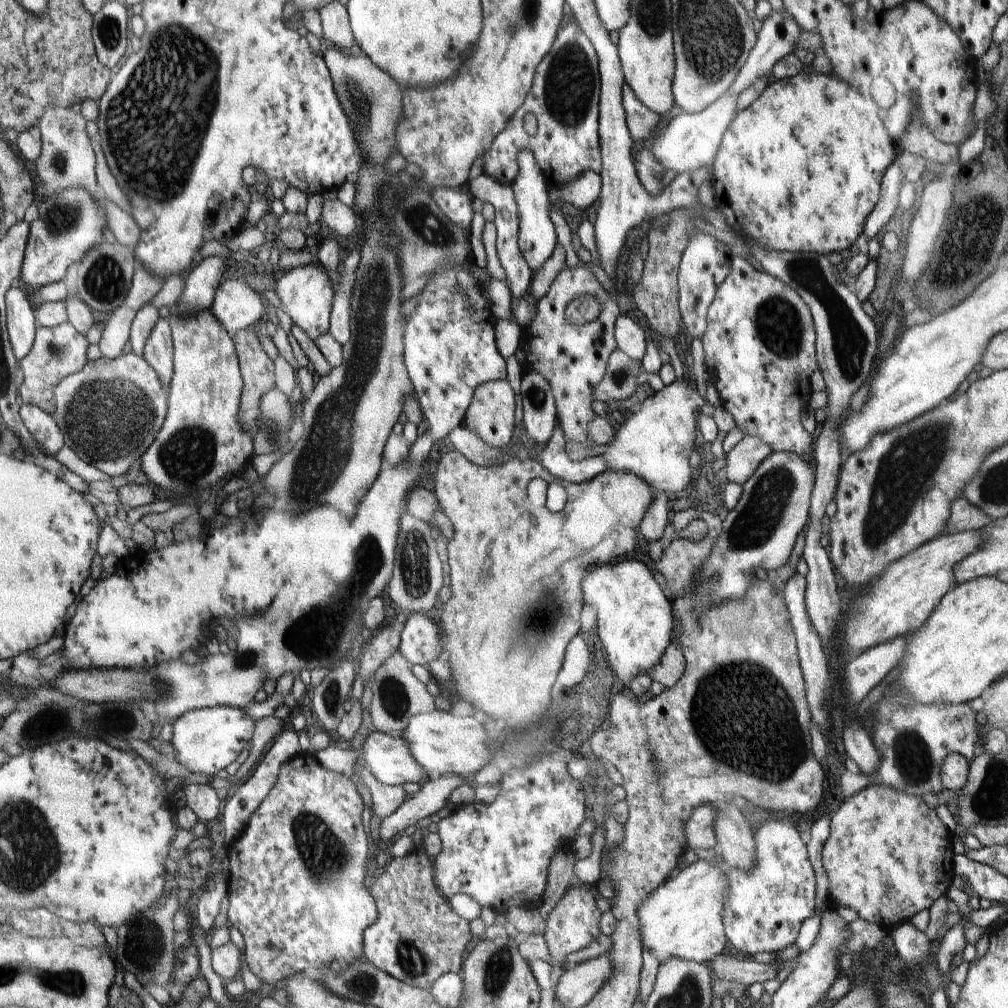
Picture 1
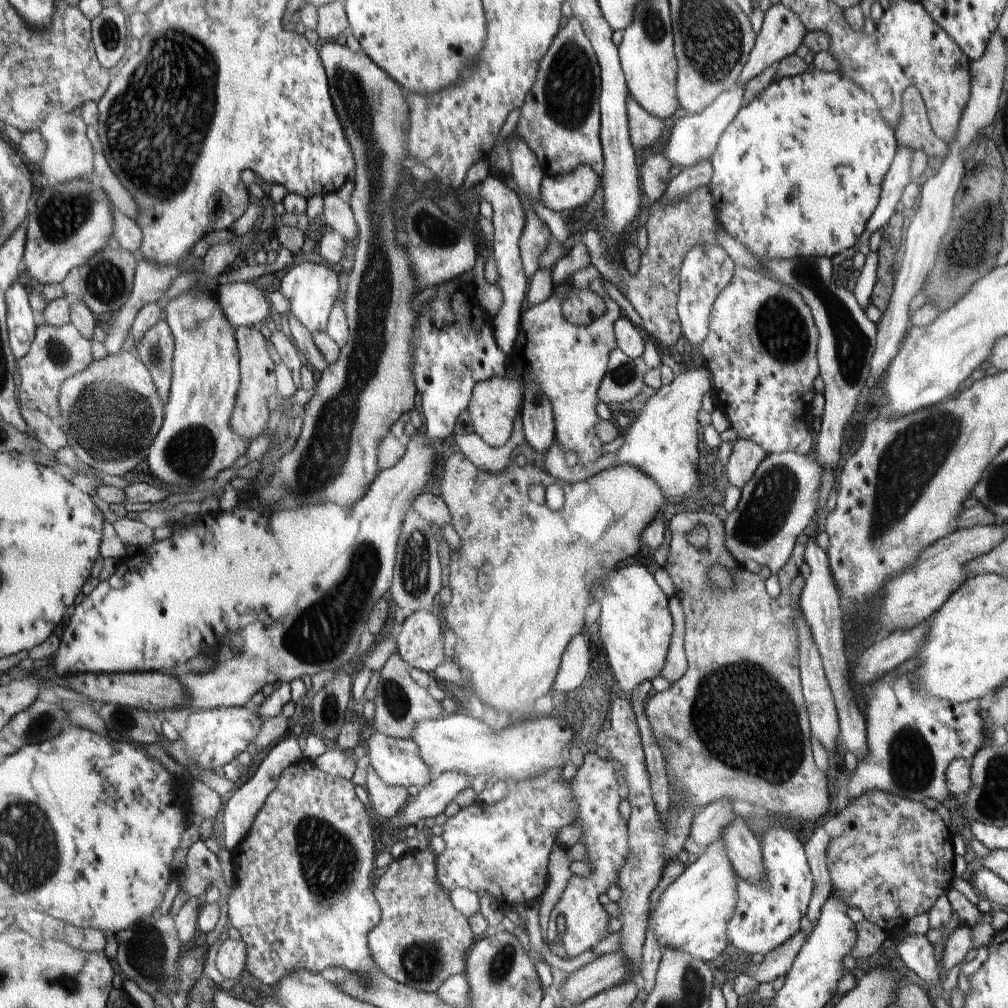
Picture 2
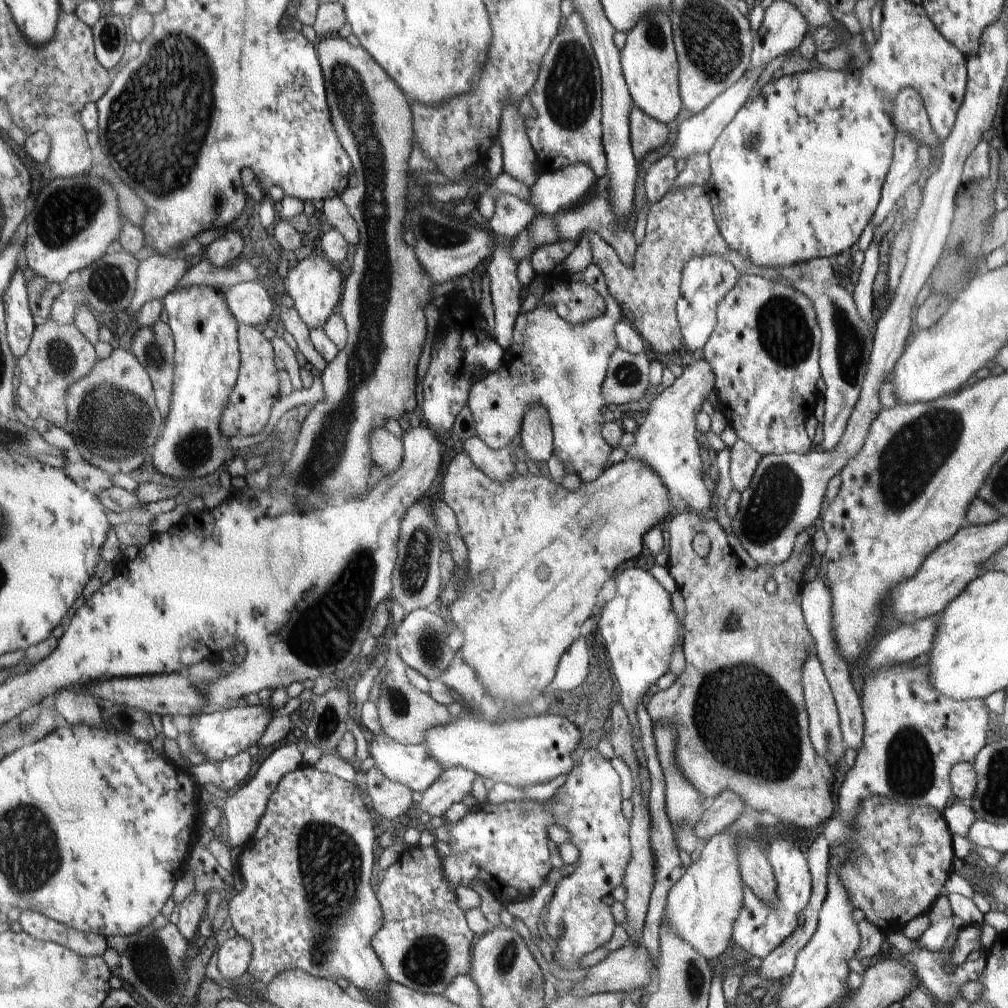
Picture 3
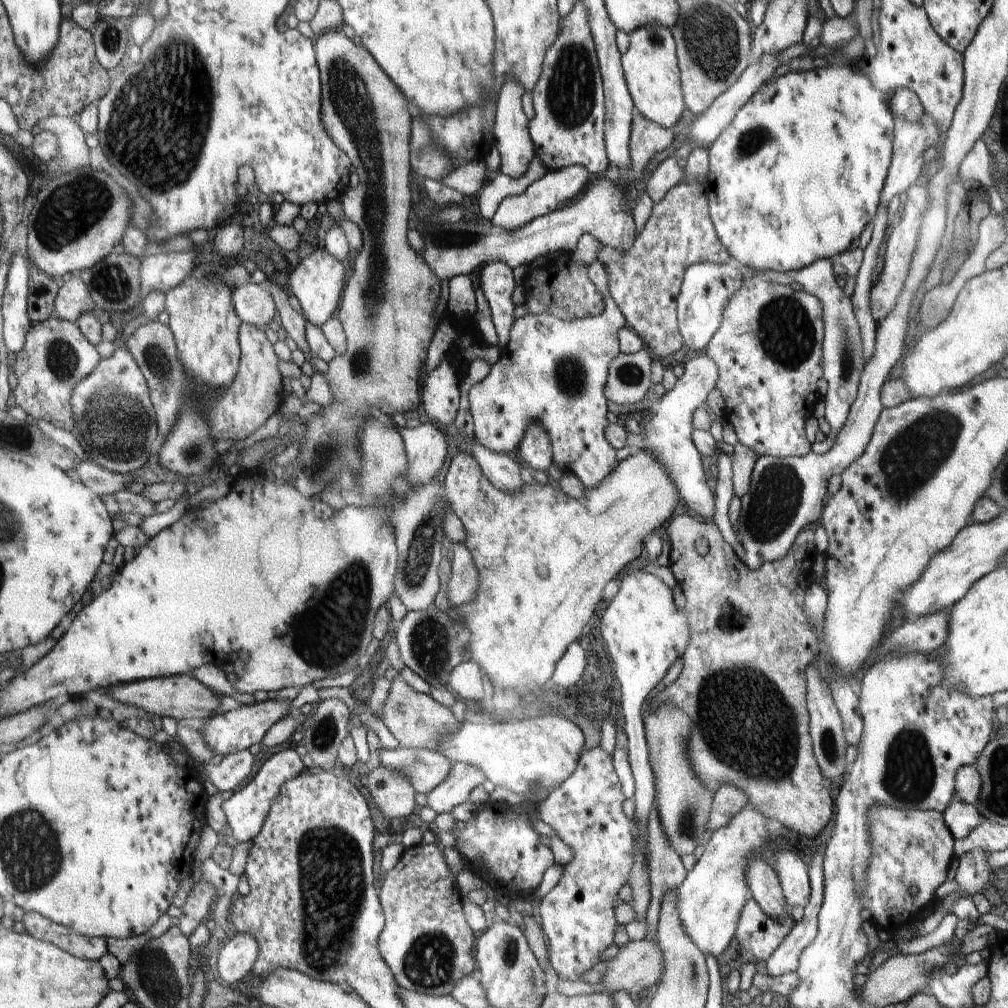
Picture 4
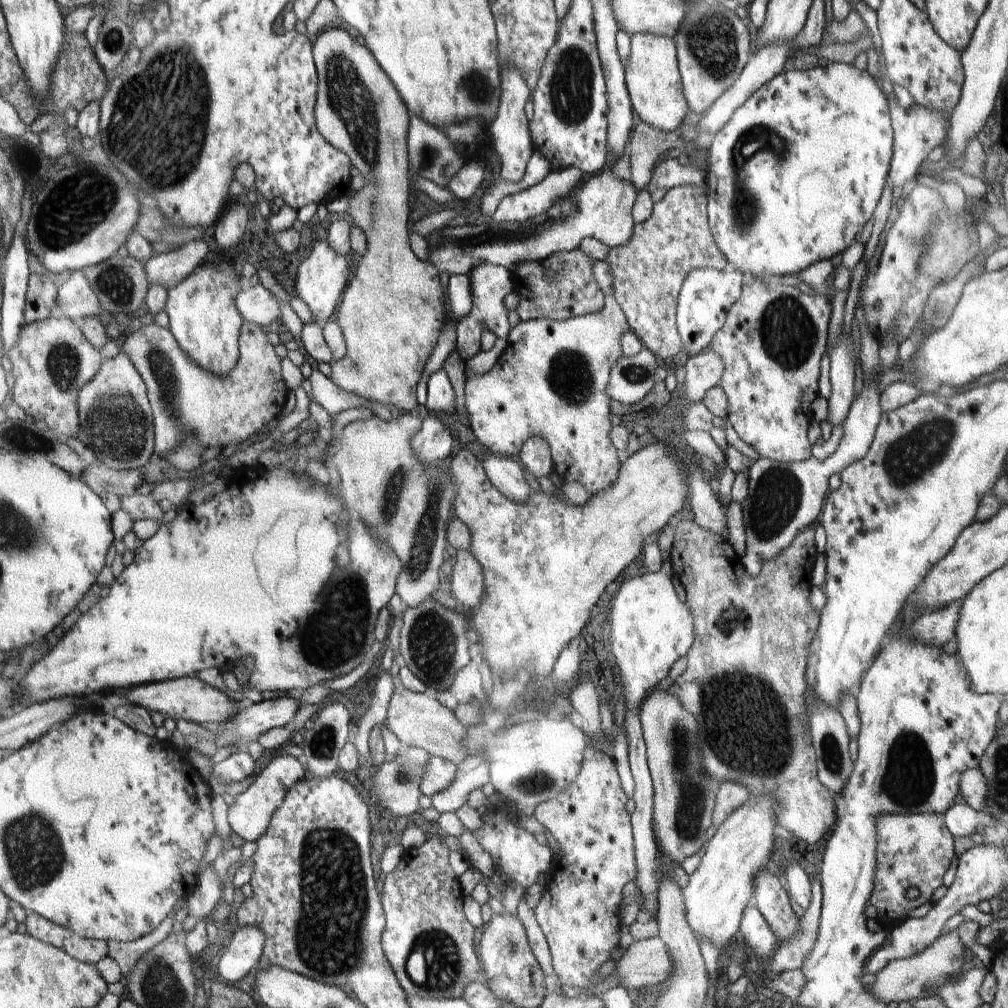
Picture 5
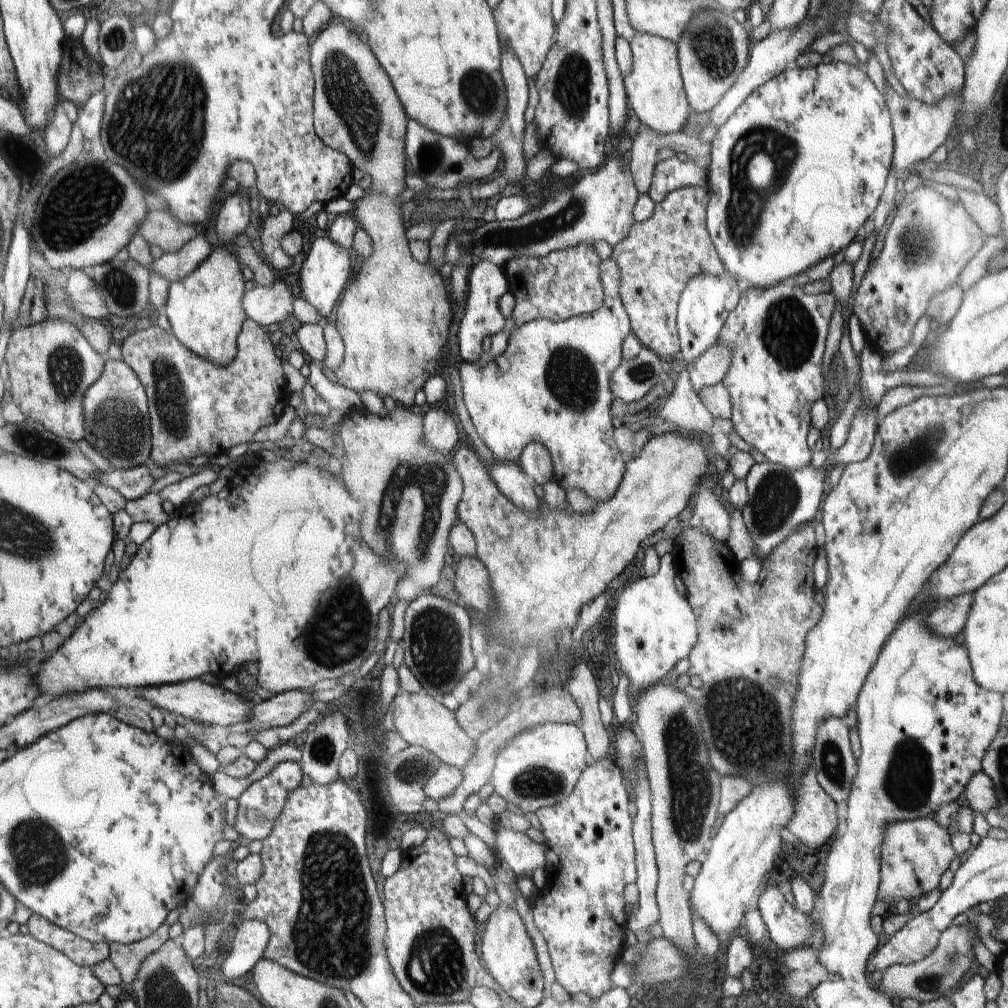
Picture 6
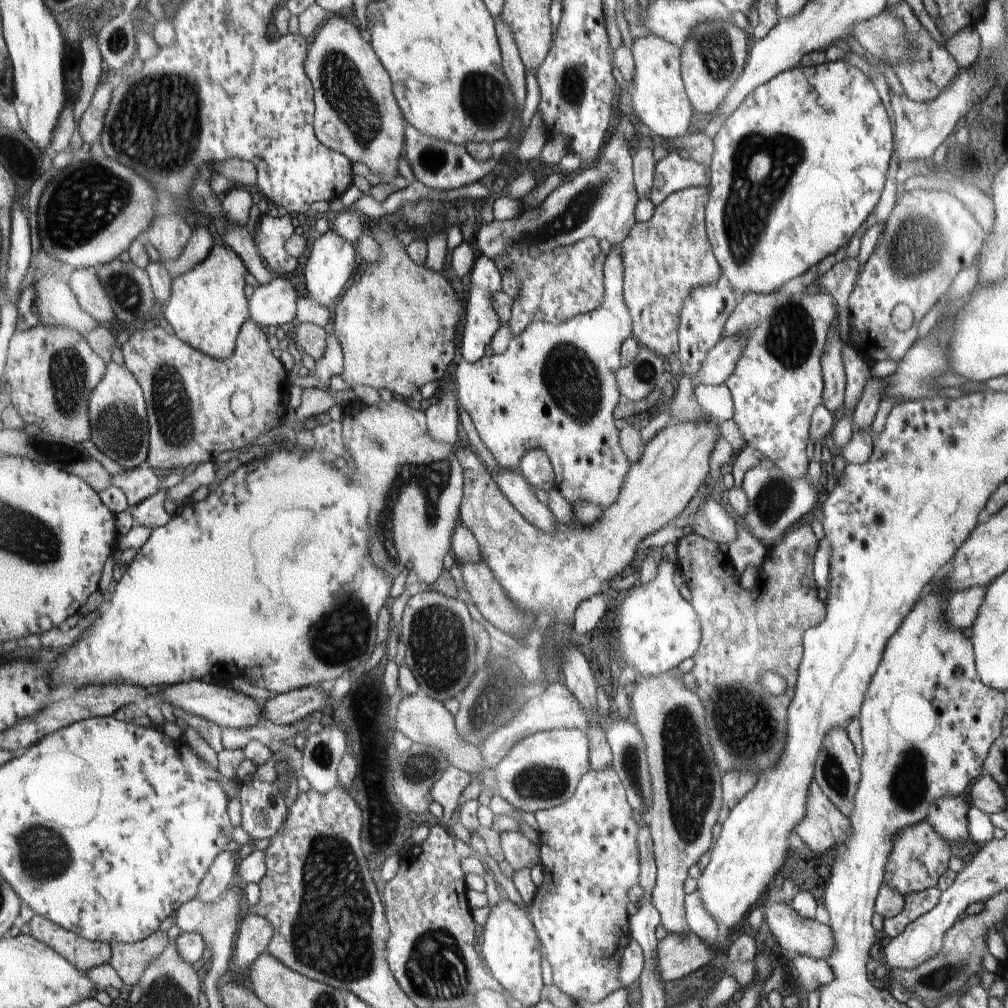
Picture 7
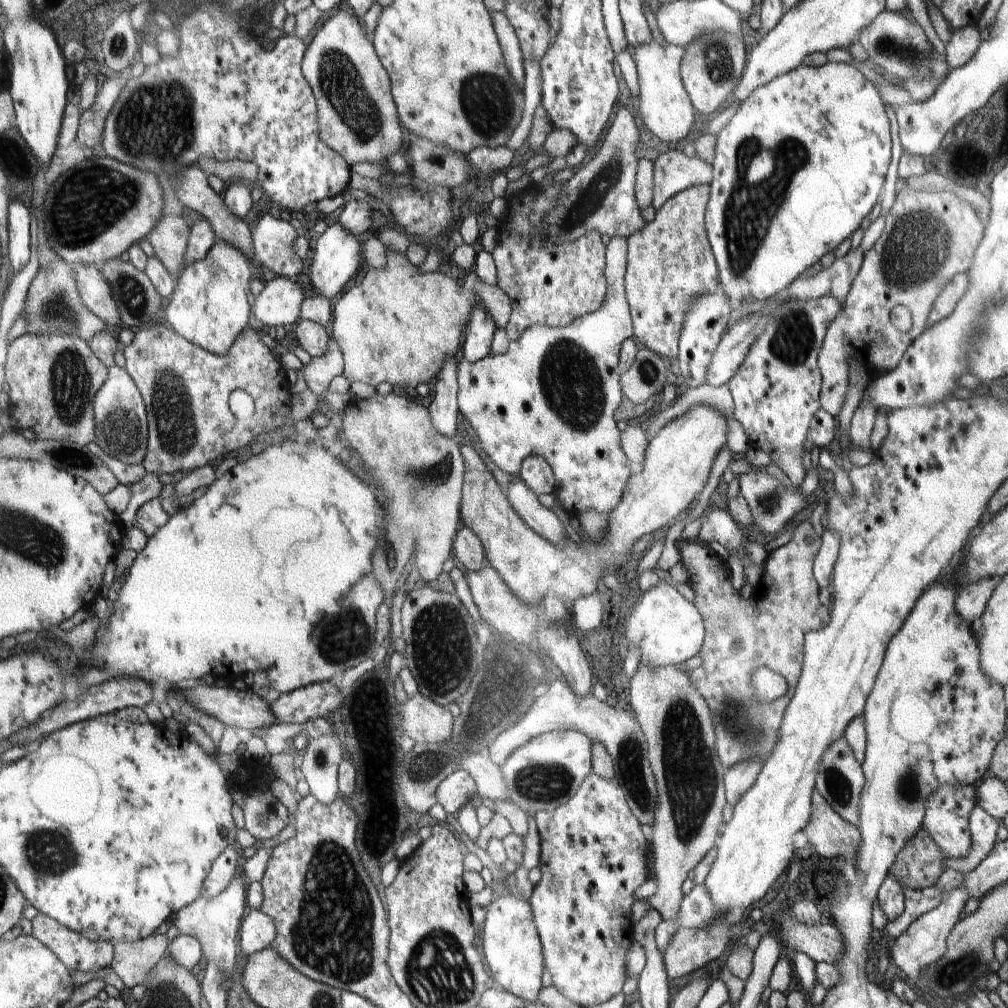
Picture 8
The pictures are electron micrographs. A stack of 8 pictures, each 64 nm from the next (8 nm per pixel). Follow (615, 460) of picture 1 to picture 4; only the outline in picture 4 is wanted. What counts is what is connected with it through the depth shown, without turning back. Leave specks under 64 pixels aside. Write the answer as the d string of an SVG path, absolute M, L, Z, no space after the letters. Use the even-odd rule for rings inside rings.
M705 352L697 358L692 358L684 366L684 374L677 378L676 385L672 390L668 390L660 402L654 416L645 425L642 433L644 436L644 446L641 450L650 452L666 470L670 476L672 484L678 490L680 499L686 502L688 508L694 510L697 516L704 518L703 522L713 522L715 514L715 498L707 484L707 472L705 472L701 455L692 442L692 416L694 410L702 408L706 403L708 394L716 389L716 380L718 380L718 366L716 362Z

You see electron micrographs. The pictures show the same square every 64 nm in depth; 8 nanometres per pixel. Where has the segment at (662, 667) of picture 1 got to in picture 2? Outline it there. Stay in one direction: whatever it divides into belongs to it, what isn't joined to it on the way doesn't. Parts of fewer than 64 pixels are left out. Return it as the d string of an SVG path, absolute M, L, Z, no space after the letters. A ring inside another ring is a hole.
M676 595L669 598L669 609L673 618L673 633L671 643L667 652L661 676L669 683L679 681L687 669L687 658L683 645L685 635L685 614L681 601Z

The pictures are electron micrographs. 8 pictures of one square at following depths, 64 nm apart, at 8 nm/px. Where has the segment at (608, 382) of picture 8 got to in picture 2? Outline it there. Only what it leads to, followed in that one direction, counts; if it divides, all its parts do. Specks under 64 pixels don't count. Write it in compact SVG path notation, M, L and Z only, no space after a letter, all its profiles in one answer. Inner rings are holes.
M586 265L571 274L562 285L554 286L548 299L534 305L532 308L528 307L525 312L521 312L515 347L512 348L512 354L510 355L511 366L518 375L511 377L506 372L504 376L493 376L485 381L477 382L472 389L467 408L474 423L475 433L488 446L496 448L504 446L508 442L510 434L512 434L516 414L521 412L523 407L525 388L528 384L537 384L537 387L546 395L548 402L551 404L555 422L555 439L562 452L564 454L574 452L578 457L578 465L595 463L604 455L604 443L595 433L595 426L601 421L596 413L596 405L600 402L598 389L609 367L609 355L617 347L617 340L613 331L614 323L623 316L616 301L606 293L604 281L601 272L594 265ZM572 289L588 289L599 294L605 302L606 312L589 325L573 325L568 322L561 311L561 300Z

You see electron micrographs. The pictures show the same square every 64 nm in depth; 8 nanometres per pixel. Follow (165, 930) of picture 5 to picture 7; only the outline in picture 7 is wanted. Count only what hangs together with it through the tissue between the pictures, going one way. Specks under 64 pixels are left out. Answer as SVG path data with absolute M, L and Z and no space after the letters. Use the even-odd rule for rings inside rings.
M158 930L149 938L136 943L110 943L110 966L124 985L138 985L146 966L158 958L170 943L166 932Z

